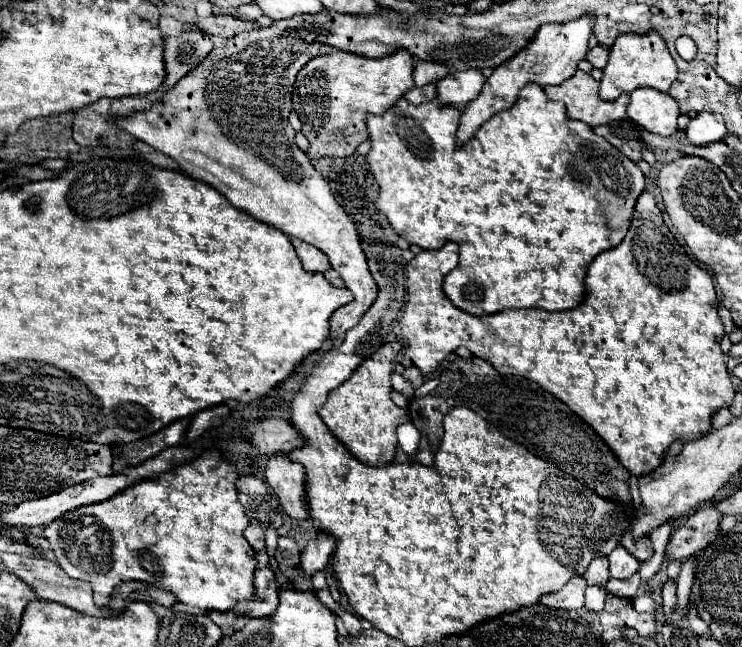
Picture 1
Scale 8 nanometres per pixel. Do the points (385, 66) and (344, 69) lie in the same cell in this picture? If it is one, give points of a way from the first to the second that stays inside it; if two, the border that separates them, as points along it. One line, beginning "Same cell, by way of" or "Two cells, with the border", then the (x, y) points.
Same cell, by way of (365, 75)

